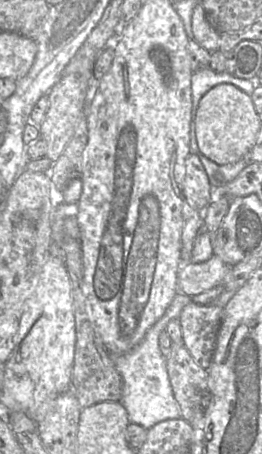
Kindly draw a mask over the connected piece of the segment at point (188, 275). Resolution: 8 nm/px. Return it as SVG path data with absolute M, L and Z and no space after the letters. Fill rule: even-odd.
M217 255L201 263L186 262L178 275L178 290L195 296L219 285L223 285L229 266Z

